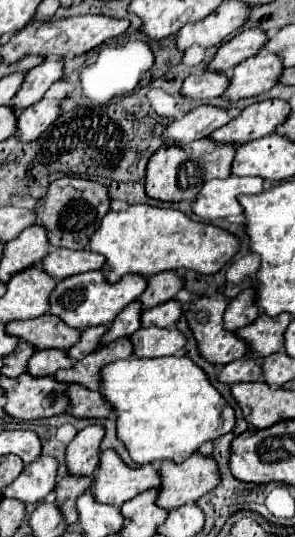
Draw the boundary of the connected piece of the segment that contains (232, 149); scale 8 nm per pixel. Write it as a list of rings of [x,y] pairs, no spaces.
[[[198,139],[186,145],[160,147],[148,161],[146,167],[146,193],[158,201],[194,201],[202,185],[208,179],[226,179],[232,173],[232,161],[236,153],[236,143],[216,143],[214,139]]]

